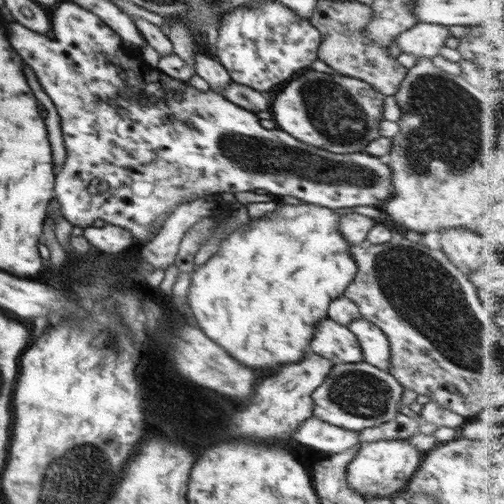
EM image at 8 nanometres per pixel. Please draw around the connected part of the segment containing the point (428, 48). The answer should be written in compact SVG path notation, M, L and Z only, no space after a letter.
M418 22L412 28L398 34L396 44L400 52L410 53L416 59L439 56L440 49L448 44L456 32L446 25Z

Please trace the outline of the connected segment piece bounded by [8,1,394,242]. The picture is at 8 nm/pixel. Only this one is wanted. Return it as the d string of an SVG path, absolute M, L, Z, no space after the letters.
M61 2L53 14L52 23L55 37L53 39L44 36L42 33L30 30L29 28L10 28L8 24L8 34L10 42L16 48L16 52L22 56L22 60L34 70L38 82L44 92L50 96L56 110L60 116L60 124L64 146L66 149L66 160L61 171L55 178L55 198L58 201L59 210L64 218L73 226L80 226L83 229L92 226L95 220L104 220L108 224L121 226L129 230L136 240L151 241L156 236L156 224L164 222L166 216L170 216L178 206L190 203L192 198L200 198L205 195L220 196L223 192L245 192L246 194L254 190L266 190L268 194L278 194L278 196L294 196L304 200L304 203L324 206L328 209L355 208L358 206L371 206L380 208L383 203L390 201L394 196L394 183L392 183L392 169L386 165L381 157L375 157L364 152L354 154L336 154L326 150L318 150L312 145L307 145L296 140L292 135L284 132L280 128L266 129L259 123L256 113L250 112L241 106L226 100L216 91L198 90L188 82L184 82L170 75L164 74L157 68L150 67L142 60L141 55L135 57L124 47L124 42L118 33L114 32L98 15L69 2Z

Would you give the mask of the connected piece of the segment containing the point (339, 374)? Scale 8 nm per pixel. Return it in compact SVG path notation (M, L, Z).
M367 362L334 364L324 384L312 392L313 416L345 430L362 431L396 419L403 386L390 374Z

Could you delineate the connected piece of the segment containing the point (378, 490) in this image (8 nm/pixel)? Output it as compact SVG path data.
M378 440L360 444L359 450L347 467L346 483L362 497L374 497L386 493L396 495L406 488L414 472L420 467L425 453L418 451L406 440Z

